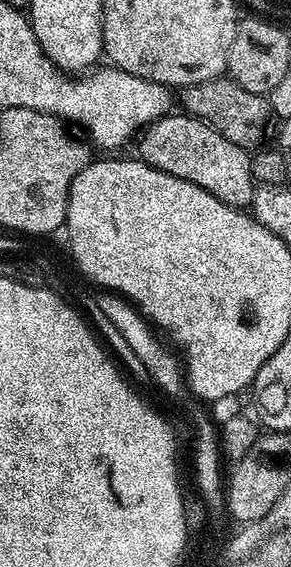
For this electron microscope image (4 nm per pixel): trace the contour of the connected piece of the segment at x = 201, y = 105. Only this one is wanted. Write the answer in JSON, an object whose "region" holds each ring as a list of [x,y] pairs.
{"region":[[[231,78],[204,80],[201,84],[190,84],[189,87],[180,89],[179,104],[185,107],[182,109],[188,115],[211,125],[215,131],[223,134],[223,138],[235,142],[246,150],[260,149],[266,143],[265,127],[268,126],[269,120],[274,119],[268,96],[251,94],[251,90],[243,90],[243,86],[239,86]]]}

